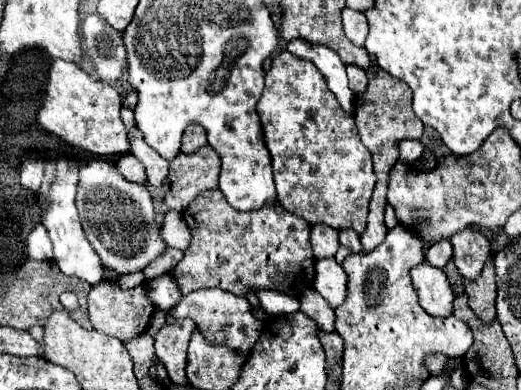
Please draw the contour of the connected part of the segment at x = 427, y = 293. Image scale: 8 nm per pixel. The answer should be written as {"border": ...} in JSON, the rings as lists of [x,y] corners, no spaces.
{"border":[[[423,262],[411,270],[413,288],[417,290],[419,304],[431,316],[451,316],[453,312],[453,290],[447,282],[443,270],[433,268],[431,264]]]}

